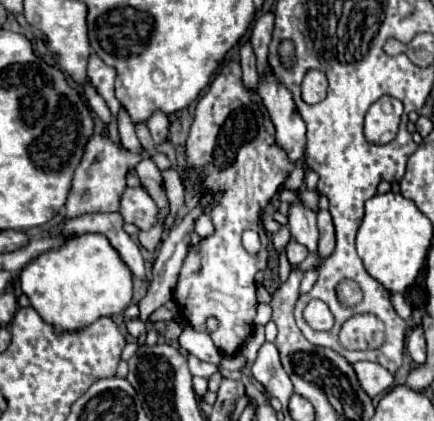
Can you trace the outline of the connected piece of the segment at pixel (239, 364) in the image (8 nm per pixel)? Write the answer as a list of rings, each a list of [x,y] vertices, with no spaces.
[[[237,353],[235,356],[225,355],[221,360],[219,367],[229,371],[241,371],[245,364],[245,357],[242,354]]]

